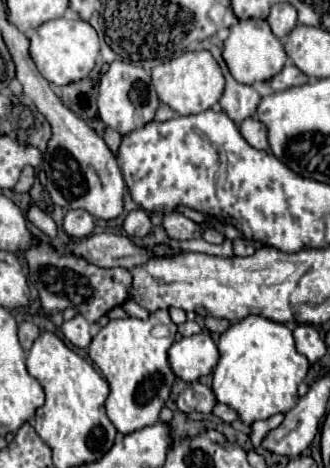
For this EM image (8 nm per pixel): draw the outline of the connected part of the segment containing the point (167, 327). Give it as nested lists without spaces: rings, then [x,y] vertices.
[[[159,309],[159,311],[153,311],[151,317],[145,321],[133,319],[133,317],[109,321],[93,337],[93,341],[89,345],[89,357],[101,369],[101,373],[105,375],[105,379],[111,387],[111,393],[105,401],[105,409],[107,409],[107,417],[111,419],[111,423],[115,425],[115,429],[121,435],[129,435],[131,431],[139,431],[139,429],[143,429],[147,425],[155,425],[159,421],[159,413],[161,413],[163,405],[167,403],[171,387],[175,383],[175,373],[167,359],[167,351],[169,351],[171,343],[175,341],[175,333],[177,333],[177,325],[171,321],[169,311]]]

